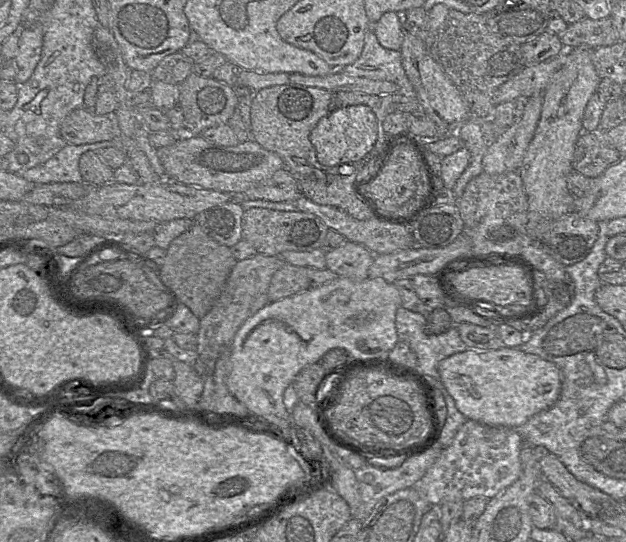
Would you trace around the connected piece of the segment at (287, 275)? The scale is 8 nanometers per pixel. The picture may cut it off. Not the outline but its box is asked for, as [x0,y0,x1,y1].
[269,263,311,302]

